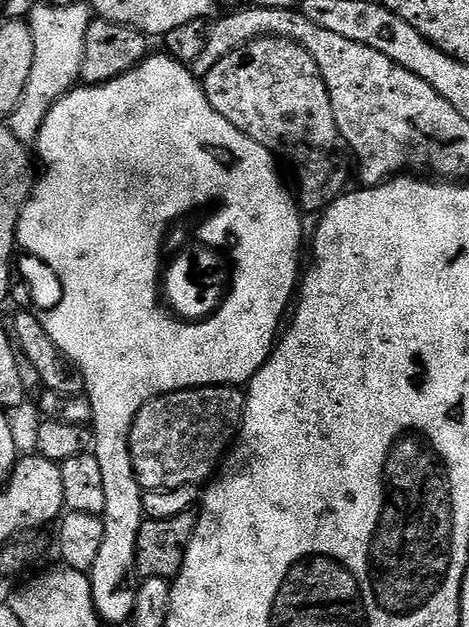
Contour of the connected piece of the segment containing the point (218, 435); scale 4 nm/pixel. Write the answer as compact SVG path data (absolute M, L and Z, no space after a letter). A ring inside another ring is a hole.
M225 385L222 387L188 387L184 391L171 391L165 395L159 395L151 399L146 405L142 405L142 409L136 414L135 423L132 424L132 434L130 436L132 464L134 465L134 473L141 488L143 488L144 491L157 491L158 489L178 489L182 485L196 487L200 485L200 482L203 484L205 481L211 480L213 476L217 474L226 452L233 446L234 440L240 430L240 423L244 420L245 398L245 392L236 385Z

